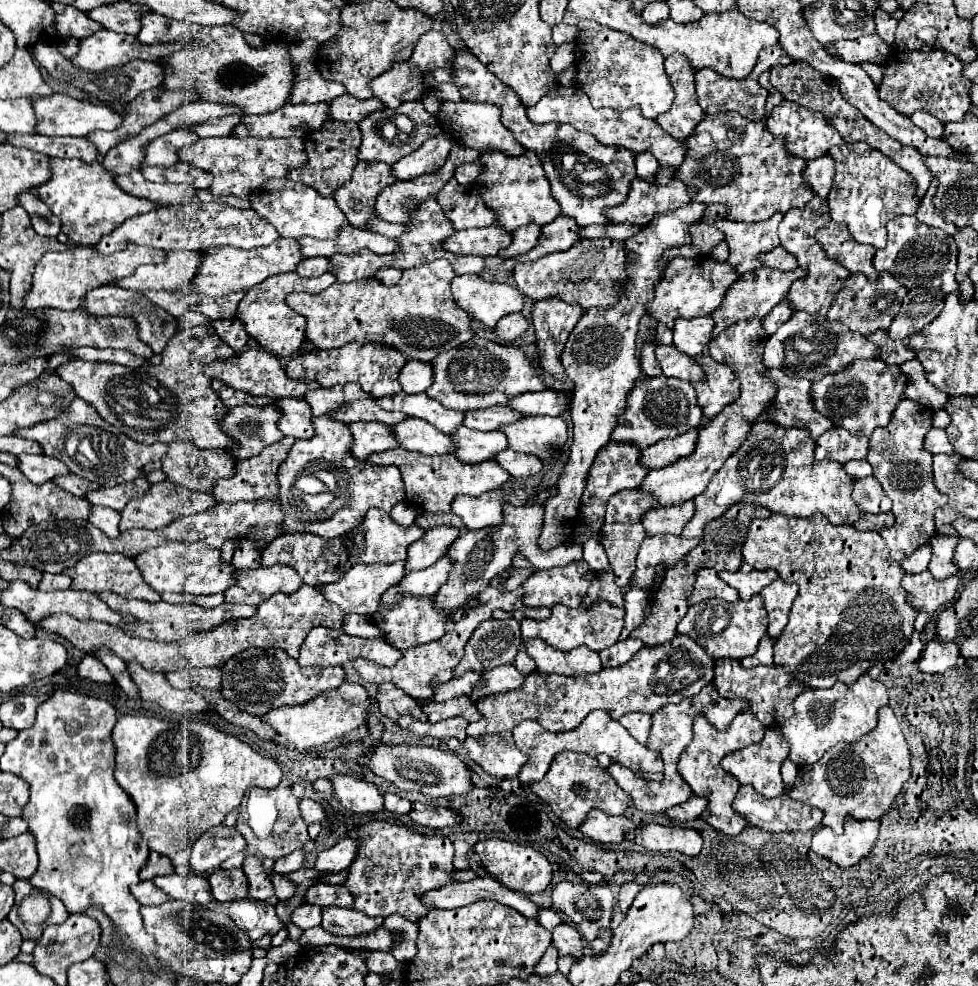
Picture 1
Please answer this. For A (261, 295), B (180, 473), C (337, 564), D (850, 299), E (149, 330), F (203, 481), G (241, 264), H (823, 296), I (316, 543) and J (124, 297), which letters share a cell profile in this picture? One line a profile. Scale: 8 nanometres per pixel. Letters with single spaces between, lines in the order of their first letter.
A
B F
C I
D
E J
G
H

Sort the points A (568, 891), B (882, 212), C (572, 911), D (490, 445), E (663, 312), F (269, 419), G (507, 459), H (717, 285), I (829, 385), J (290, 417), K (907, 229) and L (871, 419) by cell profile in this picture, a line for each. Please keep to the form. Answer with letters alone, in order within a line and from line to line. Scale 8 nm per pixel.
A C
B
D
E H
F
G
I L
J
K

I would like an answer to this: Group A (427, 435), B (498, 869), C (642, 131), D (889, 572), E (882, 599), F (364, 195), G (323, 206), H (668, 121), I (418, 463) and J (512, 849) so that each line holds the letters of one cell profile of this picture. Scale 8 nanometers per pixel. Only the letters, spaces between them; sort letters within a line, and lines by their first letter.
A
B J
C
D E
F
G
H
I

